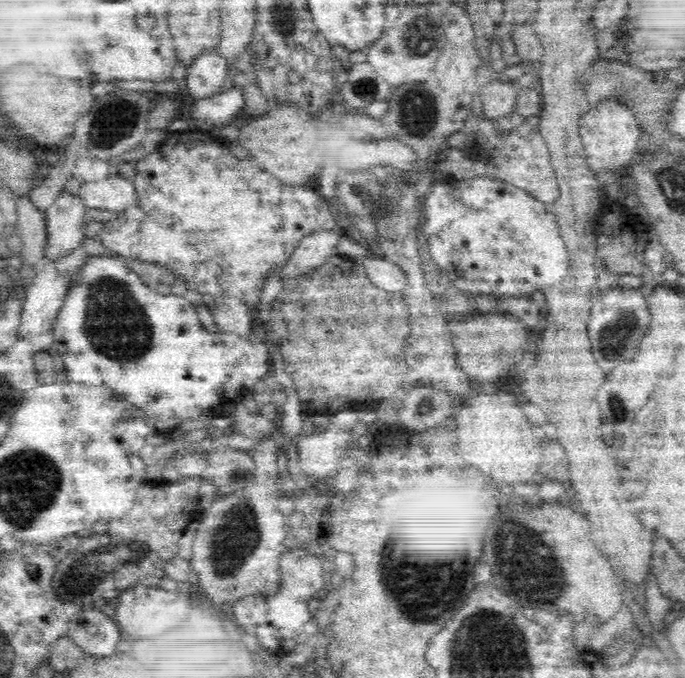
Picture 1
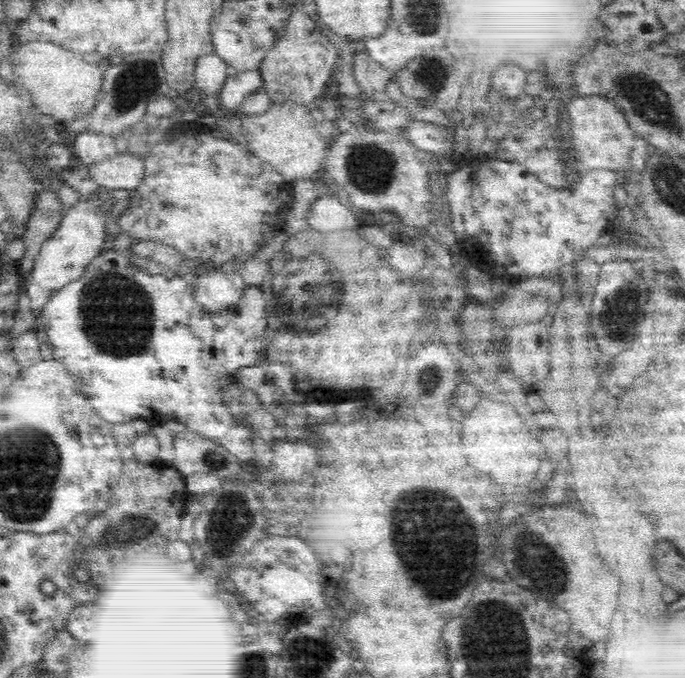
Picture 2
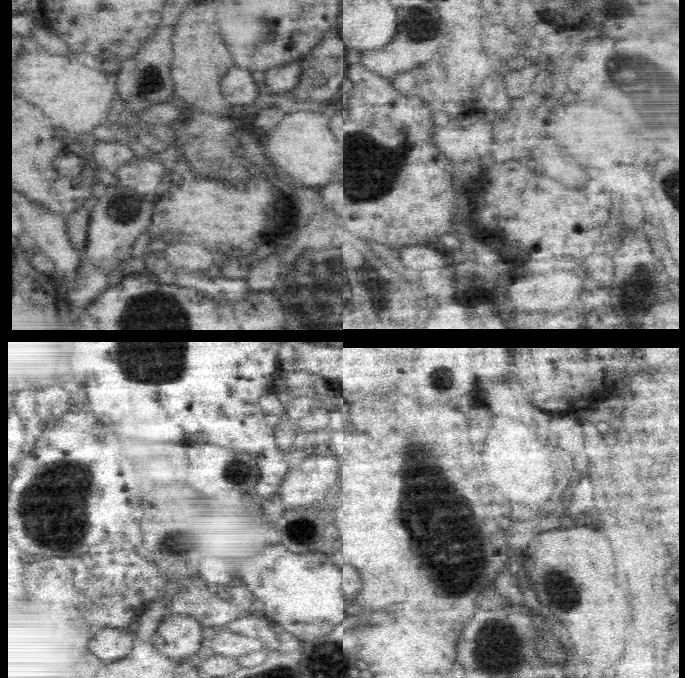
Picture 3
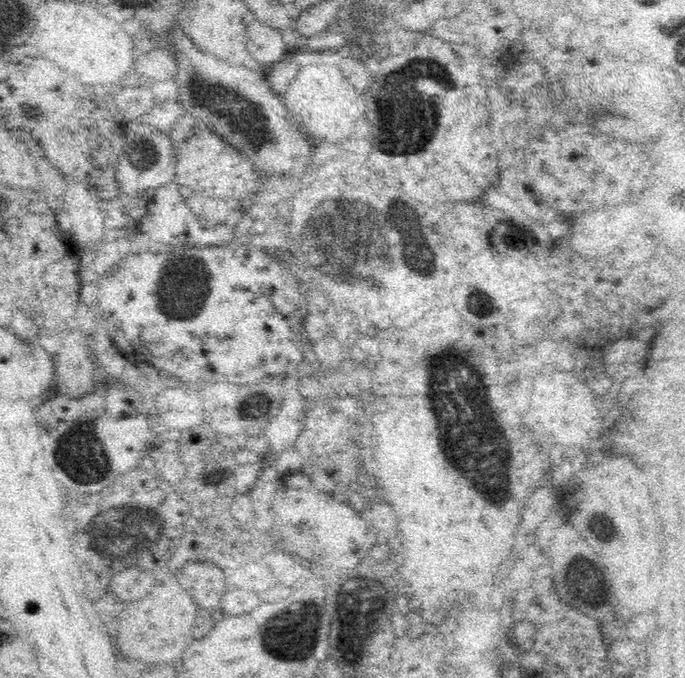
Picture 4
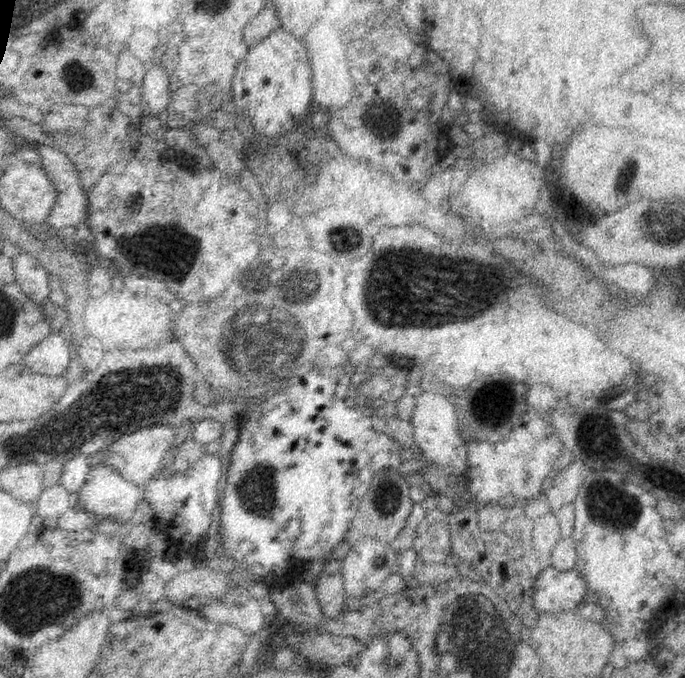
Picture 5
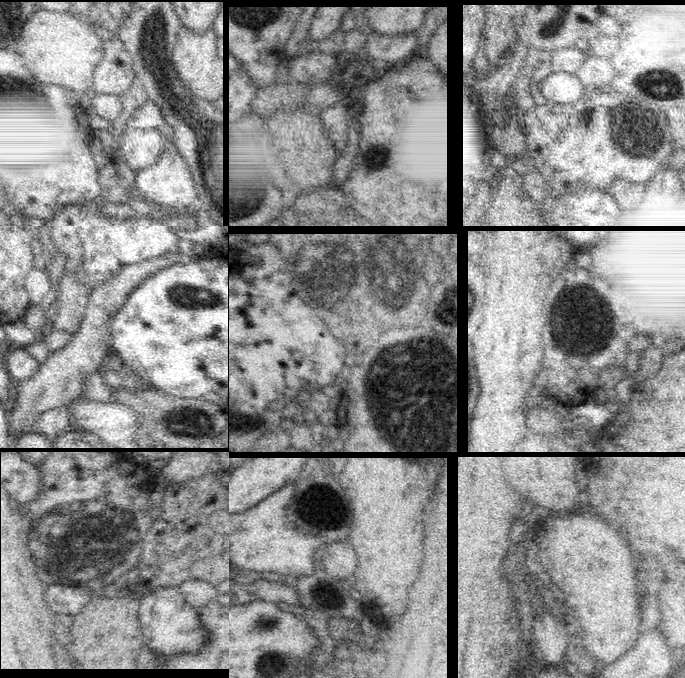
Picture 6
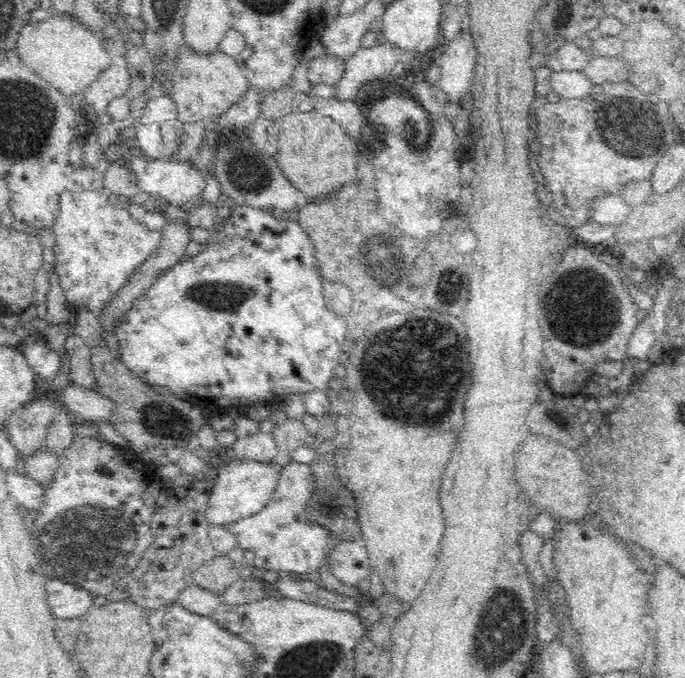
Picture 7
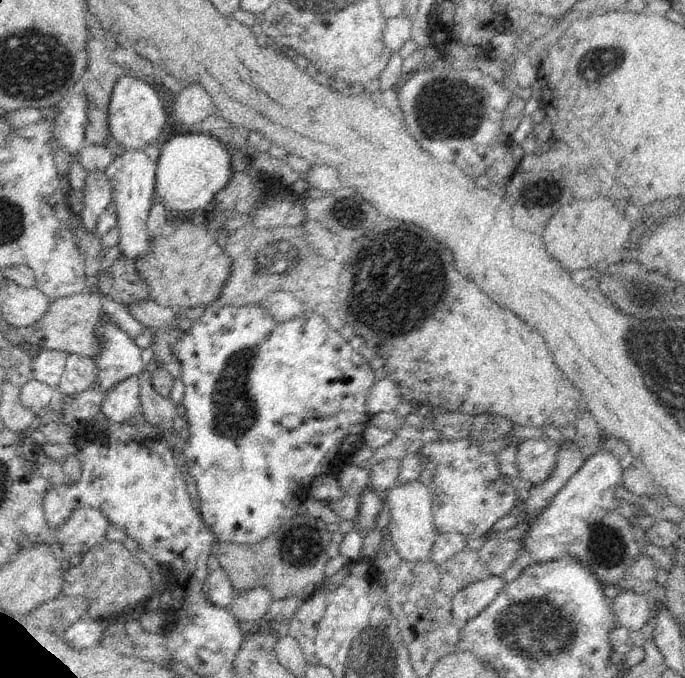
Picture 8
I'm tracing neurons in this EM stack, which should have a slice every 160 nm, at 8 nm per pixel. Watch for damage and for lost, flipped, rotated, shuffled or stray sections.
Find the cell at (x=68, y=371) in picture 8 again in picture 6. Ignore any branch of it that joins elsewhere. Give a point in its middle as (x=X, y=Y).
(x=140, y=148)

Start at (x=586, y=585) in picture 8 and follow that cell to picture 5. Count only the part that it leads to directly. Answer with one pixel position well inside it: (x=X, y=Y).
(x=555, y=590)

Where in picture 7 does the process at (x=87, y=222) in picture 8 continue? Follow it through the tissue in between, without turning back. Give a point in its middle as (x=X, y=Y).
(x=343, y=38)

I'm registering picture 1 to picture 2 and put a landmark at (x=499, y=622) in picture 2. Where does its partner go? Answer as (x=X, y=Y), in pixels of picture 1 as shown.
(x=493, y=631)

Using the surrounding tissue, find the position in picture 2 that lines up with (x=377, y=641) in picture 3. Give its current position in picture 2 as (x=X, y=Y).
(x=372, y=620)

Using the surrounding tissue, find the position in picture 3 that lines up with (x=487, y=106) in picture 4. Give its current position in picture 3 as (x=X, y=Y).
(x=452, y=153)

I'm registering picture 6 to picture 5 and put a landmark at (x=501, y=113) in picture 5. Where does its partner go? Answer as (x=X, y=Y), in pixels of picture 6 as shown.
(x=611, y=438)

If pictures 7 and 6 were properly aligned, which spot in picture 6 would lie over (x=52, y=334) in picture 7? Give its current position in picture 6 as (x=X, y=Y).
(x=45, y=338)

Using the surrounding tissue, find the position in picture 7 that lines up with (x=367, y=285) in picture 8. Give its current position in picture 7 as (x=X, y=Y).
(x=402, y=336)

